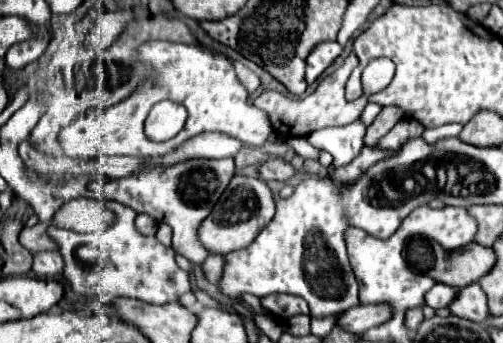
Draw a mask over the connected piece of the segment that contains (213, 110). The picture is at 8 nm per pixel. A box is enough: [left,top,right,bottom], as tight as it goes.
[63,40,273,158]

